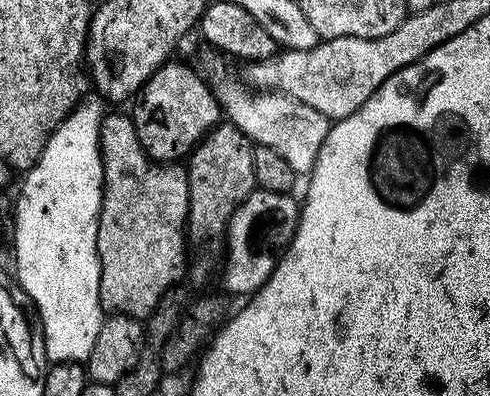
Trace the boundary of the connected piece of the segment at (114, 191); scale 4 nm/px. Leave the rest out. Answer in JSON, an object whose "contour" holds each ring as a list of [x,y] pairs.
{"contour":[[[133,141],[132,145],[132,175],[124,178],[121,182],[115,182],[112,176],[105,177],[104,180],[104,198],[100,201],[100,219],[98,220],[98,236],[96,237],[96,247],[98,248],[98,256],[102,263],[100,268],[100,307],[109,315],[125,314],[126,317],[137,318],[139,320],[146,319],[148,313],[159,307],[160,301],[164,299],[164,295],[177,285],[176,282],[180,277],[186,274],[186,227],[188,225],[188,172],[183,165],[180,164],[161,164],[152,161],[147,154],[144,153],[142,144]]]}

